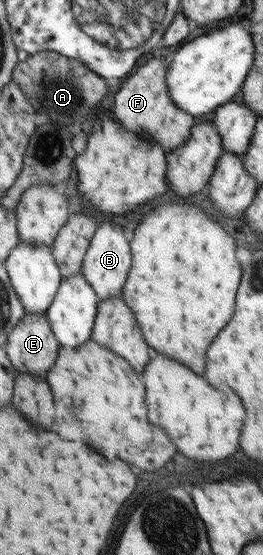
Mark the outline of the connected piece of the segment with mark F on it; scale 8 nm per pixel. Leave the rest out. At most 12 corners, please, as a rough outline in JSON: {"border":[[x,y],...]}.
{"border":[[168,64],[139,65],[111,99],[123,127],[163,146],[189,139],[193,114],[168,94]]}

